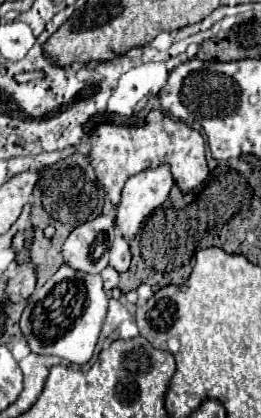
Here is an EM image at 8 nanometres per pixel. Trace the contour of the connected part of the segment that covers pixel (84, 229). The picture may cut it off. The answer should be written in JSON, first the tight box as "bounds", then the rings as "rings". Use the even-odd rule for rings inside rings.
{"bounds":[62,215,116,273],"rings":[[[100,215],[90,223],[78,225],[66,239],[62,253],[64,253],[64,261],[68,265],[72,265],[74,269],[80,269],[84,273],[100,273],[106,265],[108,265],[108,253],[112,249],[112,241],[116,235],[116,217],[112,215]]]}

